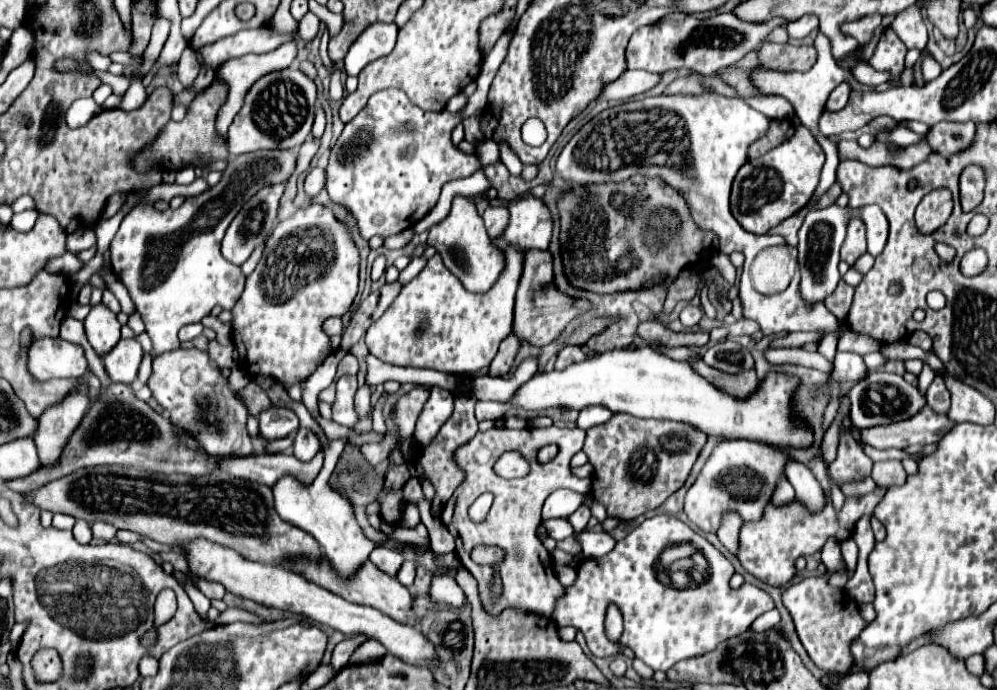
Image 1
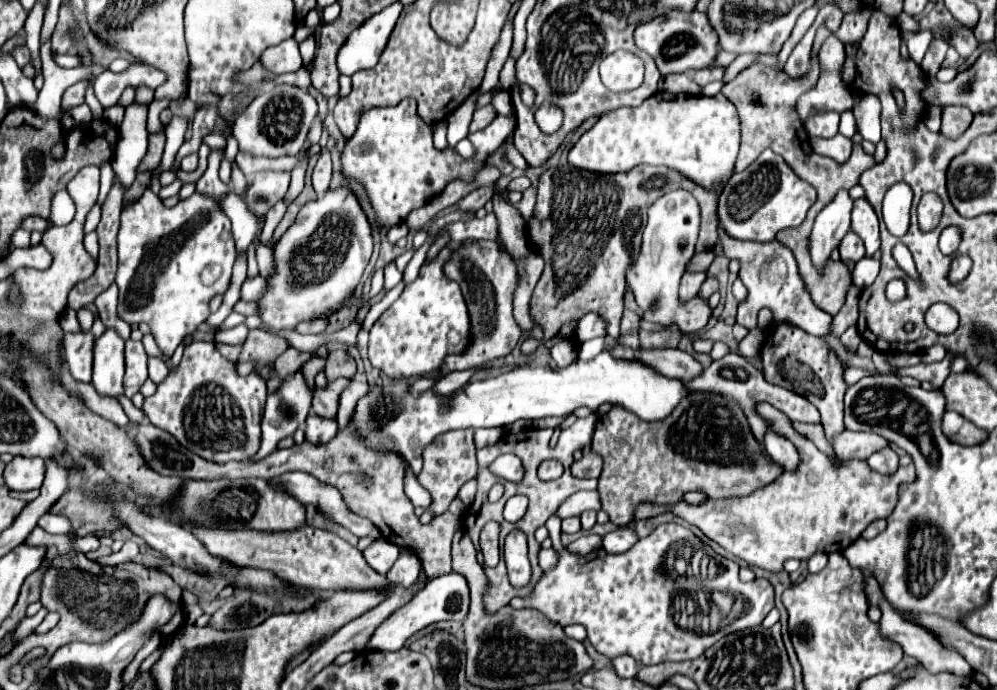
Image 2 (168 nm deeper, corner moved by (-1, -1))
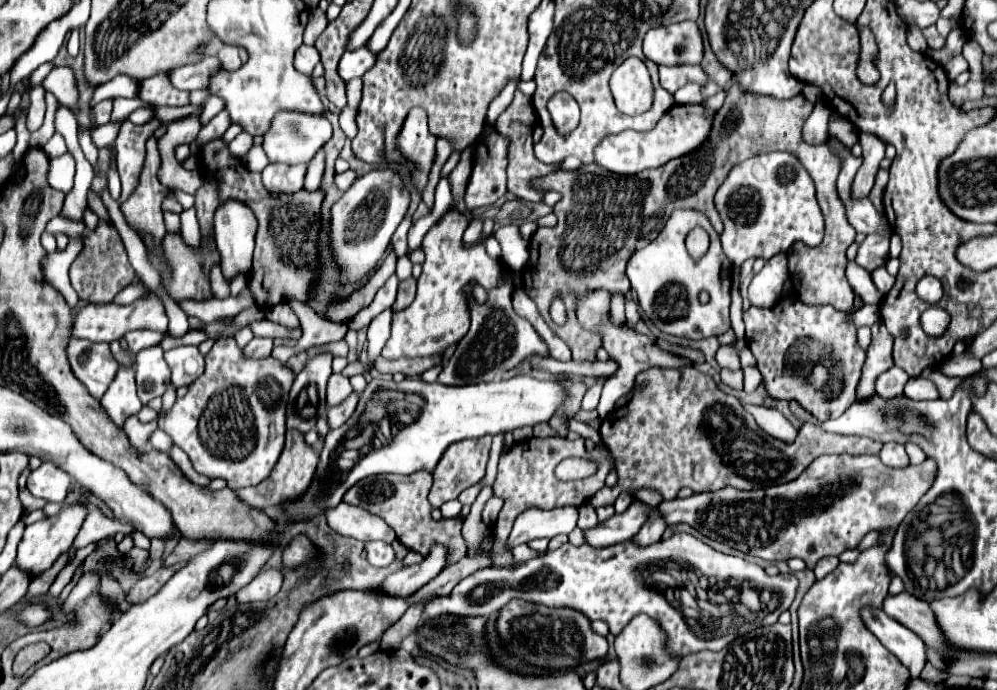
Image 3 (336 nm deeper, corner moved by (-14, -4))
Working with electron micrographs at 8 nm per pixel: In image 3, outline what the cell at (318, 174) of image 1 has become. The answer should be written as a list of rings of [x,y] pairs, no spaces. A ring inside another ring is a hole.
[[[349,169],[349,171],[345,171],[345,173],[337,173],[337,175],[335,175],[335,183],[337,183],[337,187],[339,187],[341,191],[347,191],[355,179],[357,179],[357,173],[355,173],[353,169]]]

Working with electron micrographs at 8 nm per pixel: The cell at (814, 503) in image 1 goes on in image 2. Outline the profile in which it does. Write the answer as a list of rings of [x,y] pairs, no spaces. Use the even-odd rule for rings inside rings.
[[[768,430],[766,436],[764,436],[764,442],[766,442],[768,454],[772,456],[772,460],[776,464],[780,464],[786,472],[796,472],[798,470],[800,456],[798,456],[798,450],[794,448],[794,444],[790,440],[786,440],[784,436],[778,436],[778,434]]]

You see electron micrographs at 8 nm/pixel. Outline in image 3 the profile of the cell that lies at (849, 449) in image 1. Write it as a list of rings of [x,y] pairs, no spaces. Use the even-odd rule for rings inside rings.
[[[781,295],[773,307],[751,305],[745,311],[747,347],[757,359],[767,397],[797,401],[807,413],[811,413],[821,423],[843,415],[843,411],[855,401],[855,387],[859,383],[865,355],[865,351],[857,345],[857,329],[849,321],[855,311],[857,307],[849,311],[839,311],[833,305],[807,305],[797,295]]]

